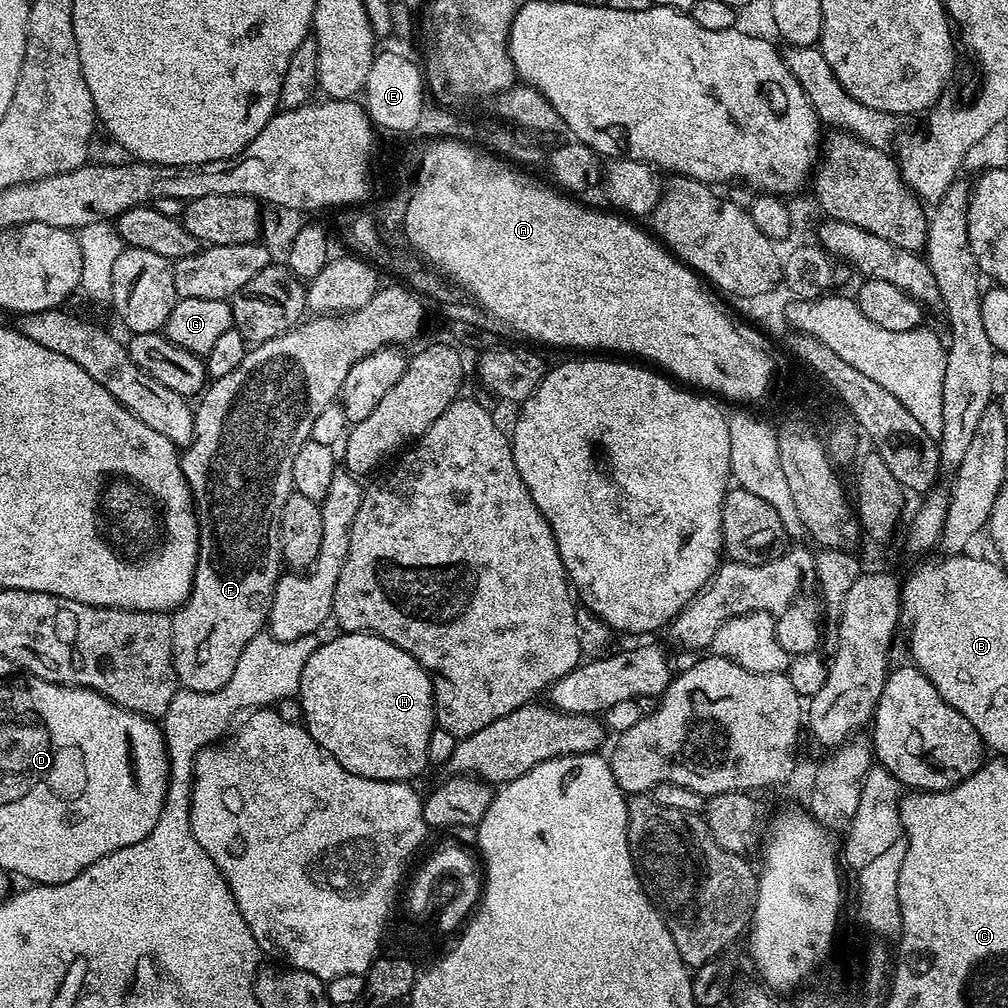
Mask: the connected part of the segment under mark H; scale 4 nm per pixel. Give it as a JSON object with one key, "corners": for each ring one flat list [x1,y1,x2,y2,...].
{"corners":[[344,632,339,635,333,640,326,641,325,644,323,641,317,646,314,654,310,654,310,662,306,662,306,666,302,670,298,701,300,700,300,708,304,711,303,723,306,725,308,733,314,738,314,742,318,742,341,766,350,770,350,774,358,774,362,778,371,780,411,781,413,779,411,776,416,776,423,768,429,767,426,746,430,746,430,734,433,728,437,727,431,675,415,658,406,654,406,650,386,642,381,636,371,636,368,632]]}

